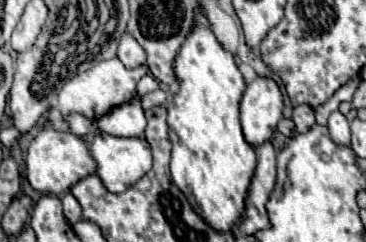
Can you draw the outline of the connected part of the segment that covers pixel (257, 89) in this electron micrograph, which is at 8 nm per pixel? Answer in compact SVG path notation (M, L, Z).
M269 78L253 80L241 100L241 128L251 146L261 146L273 138L283 112L283 94Z

